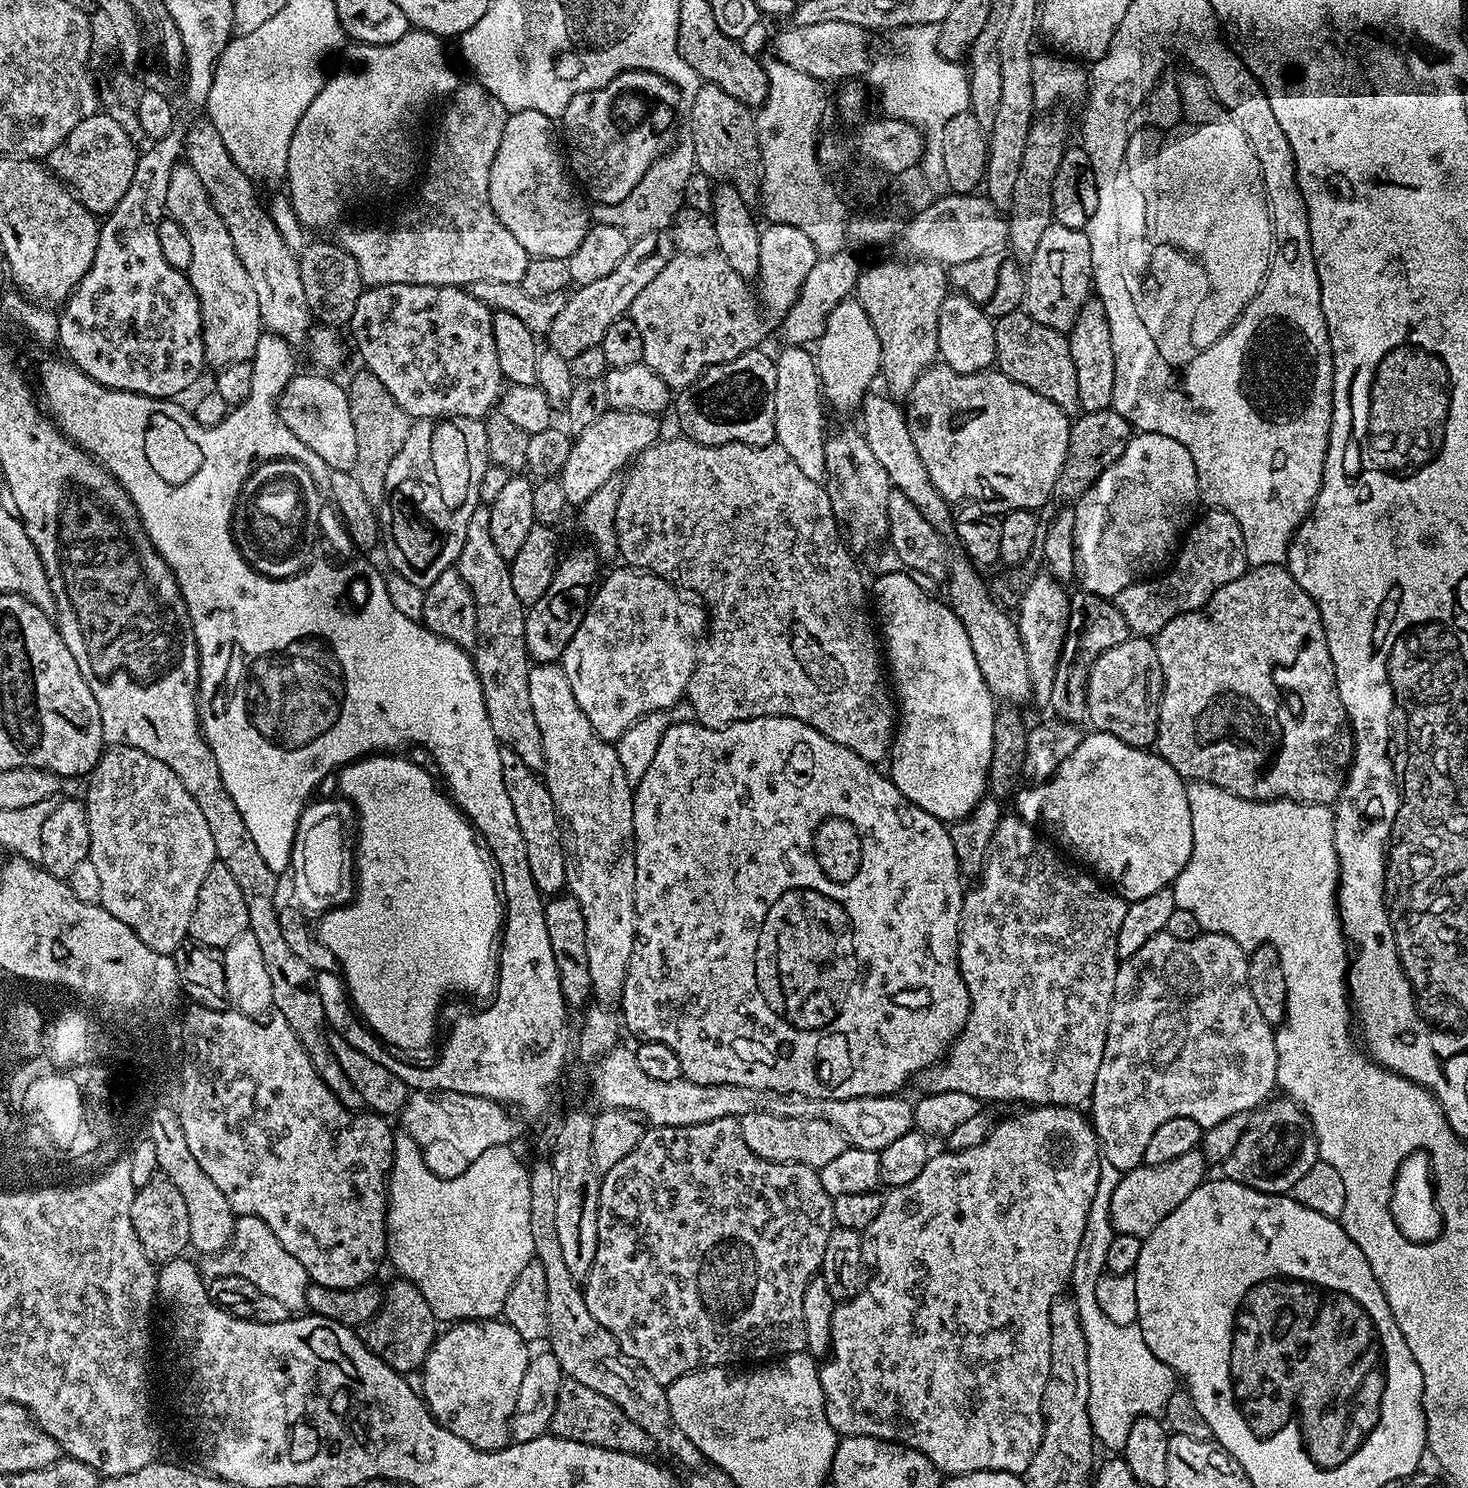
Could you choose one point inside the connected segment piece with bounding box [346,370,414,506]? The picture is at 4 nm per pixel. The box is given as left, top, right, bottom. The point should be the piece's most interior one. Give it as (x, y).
(381, 427)

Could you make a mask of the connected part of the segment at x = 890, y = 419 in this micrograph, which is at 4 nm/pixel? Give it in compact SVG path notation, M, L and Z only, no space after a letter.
M869 391L861 400L858 409L858 416L864 419L862 431L870 451L874 453L874 458L878 458L878 463L886 469L886 474L892 480L893 489L906 494L906 498L910 498L910 502L914 502L914 506L922 510L922 518L926 518L926 522L930 522L934 530L942 534L951 533L954 528L953 505L936 489L922 458L918 456L918 446L914 446L912 425L905 409L903 407L900 409L896 405L899 403L893 397L883 391L880 391L881 393L876 391Z

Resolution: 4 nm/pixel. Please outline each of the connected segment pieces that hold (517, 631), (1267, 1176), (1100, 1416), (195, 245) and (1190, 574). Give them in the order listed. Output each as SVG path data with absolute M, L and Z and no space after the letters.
M477 506L474 514L470 514L470 522L466 522L466 542L462 542L462 554L454 567L462 574L462 582L470 586L470 594L474 594L478 614L474 663L482 686L482 698L486 702L486 714L490 718L490 730L494 730L503 747L514 750L514 754L518 754L518 758L522 758L533 772L543 773L542 730L538 730L538 722L530 706L530 657L524 621L526 608L514 594L509 560L502 558L494 546L487 507Z
M1272 1098L1263 1105L1257 1120L1249 1123L1248 1129L1238 1138L1234 1154L1226 1158L1222 1165L1222 1176L1242 1186L1250 1186L1259 1192L1277 1194L1291 1193L1294 1182L1303 1178L1306 1170L1320 1159L1318 1142L1312 1129L1310 1118L1293 1100Z
M1107 1166L1100 1169L1100 1181L1096 1197L1088 1211L1086 1230L1082 1234L1082 1246L1078 1250L1076 1265L1072 1271L1071 1299L1076 1302L1078 1318L1082 1322L1082 1334L1086 1334L1088 1361L1090 1362L1090 1426L1092 1435L1108 1448L1122 1450L1126 1446L1130 1428L1140 1416L1159 1417L1163 1413L1170 1394L1177 1391L1178 1377L1170 1366L1166 1366L1146 1346L1142 1330L1137 1323L1118 1326L1110 1322L1102 1310L1098 1310L1096 1287L1098 1278L1106 1269L1106 1250L1114 1235L1110 1222L1110 1198L1114 1186L1118 1186L1121 1173Z
M187 162L177 163L170 174L170 184L166 186L167 219L178 222L190 241L191 257L187 270L187 278L192 283L192 289L200 303L200 323L204 337L204 363L213 369L221 368L235 360L251 361L256 353L258 338L262 335L260 311L258 310L258 294L254 294L254 285L250 282L250 274L246 274L246 266L238 258L234 250L234 242L230 242L230 230L226 230L226 222L218 218L218 210L210 202L206 194L206 186L202 186L202 178L194 174L194 170Z
M1212 508L1198 520L1187 529L1184 549L1182 544L1176 565L1161 580L1141 579L1114 597L1114 603L1118 610L1122 610L1129 629L1135 635L1155 638L1166 622L1203 608L1219 588L1243 576L1249 567L1246 546L1242 542L1242 528L1229 512Z

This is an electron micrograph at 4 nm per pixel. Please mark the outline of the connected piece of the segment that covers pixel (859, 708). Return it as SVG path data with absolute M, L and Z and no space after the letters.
M664 438L657 443L651 444L645 452L635 457L634 463L627 469L627 472L629 471L628 477L625 478L624 484L621 483L619 485L620 497L618 498L618 510L616 511L615 519L616 547L619 555L621 557L624 555L623 563L625 565L637 570L651 572L653 576L661 576L663 580L668 581L669 584L675 586L677 589L685 590L684 588L689 588L690 591L697 592L701 596L699 599L706 605L706 612L710 617L710 627L706 632L706 643L703 645L700 659L696 661L696 668L690 674L690 682L688 683L688 691L686 693L686 703L692 707L693 717L708 728L724 728L728 724L733 724L739 720L753 720L754 718L762 718L763 716L789 716L795 720L806 722L811 728L818 730L818 734L822 734L826 738L838 742L838 746L846 746L850 750L854 750L854 754L858 754L873 766L879 765L881 763L879 760L885 759L884 761L887 761L890 753L893 751L894 737L898 731L898 708L894 703L894 692L890 687L889 677L886 675L886 664L882 659L882 644L878 639L877 629L876 632L872 629L872 616L868 613L870 592L866 587L866 580L864 584L864 576L860 573L859 566L856 565L857 557L846 543L840 524L836 521L836 515L832 509L832 497L828 495L827 487L819 480L806 478L806 474L802 474L802 469L794 463L794 458L790 458L790 454L786 454L786 450L782 450L782 446L775 442L759 448L753 444L719 444L718 446L710 446L709 444L695 444L694 441L687 438L679 439L667 440L667 438Z

